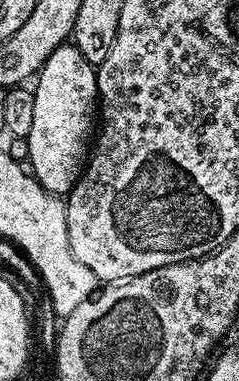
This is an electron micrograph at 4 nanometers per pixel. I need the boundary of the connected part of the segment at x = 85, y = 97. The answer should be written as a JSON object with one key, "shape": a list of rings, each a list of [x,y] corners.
{"shape":[[[64,45],[47,58],[33,86],[35,104],[31,107],[31,128],[27,131],[26,162],[46,191],[66,197],[85,170],[97,131],[97,108],[101,103],[97,67],[85,61],[74,45]]]}

